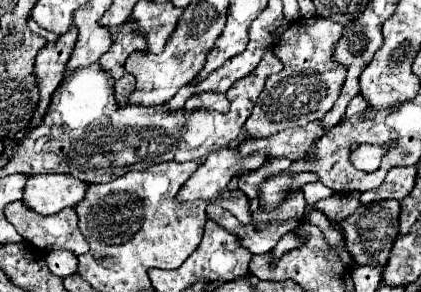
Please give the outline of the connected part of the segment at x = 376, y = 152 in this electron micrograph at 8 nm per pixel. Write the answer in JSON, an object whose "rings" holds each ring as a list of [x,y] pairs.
{"rings":[[[359,145],[359,147],[351,153],[349,161],[353,163],[355,169],[365,171],[365,173],[367,173],[367,171],[373,173],[373,171],[379,169],[381,159],[385,157],[385,153],[387,153],[387,147],[377,147],[377,145]]]}

